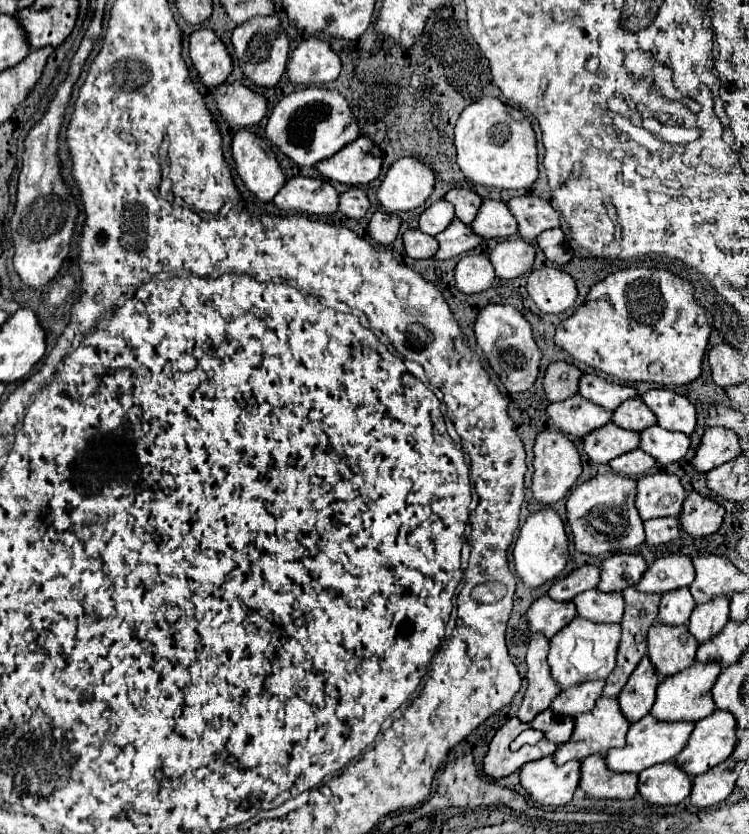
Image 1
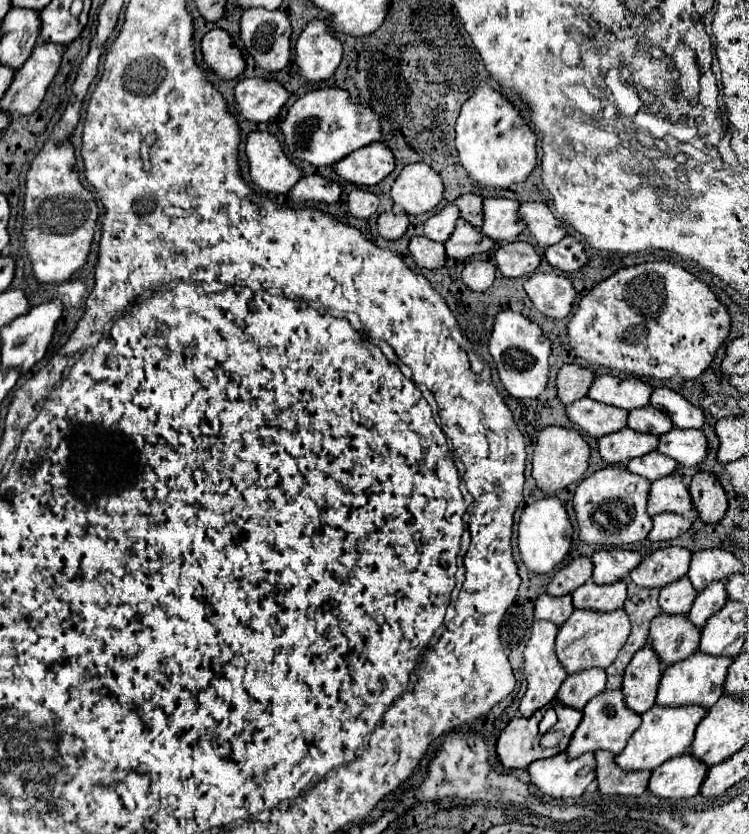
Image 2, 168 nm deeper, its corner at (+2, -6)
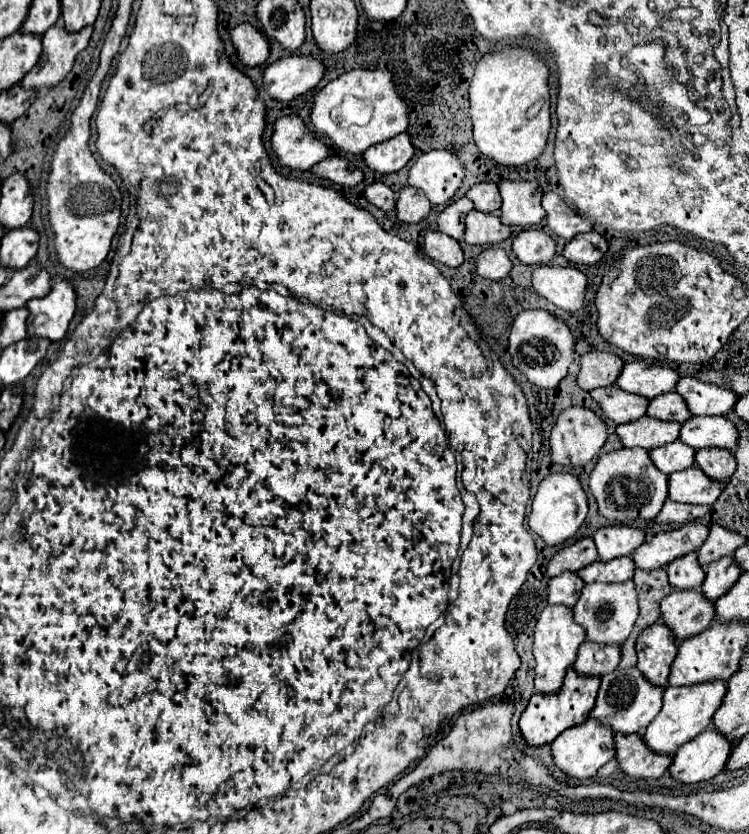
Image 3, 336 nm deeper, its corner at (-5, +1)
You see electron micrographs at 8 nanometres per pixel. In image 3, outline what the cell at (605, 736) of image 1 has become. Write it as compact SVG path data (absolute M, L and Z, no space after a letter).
M625 668L625 670L613 670L611 674L605 674L601 678L601 688L597 696L597 704L591 712L593 718L599 718L603 724L609 724L613 732L645 732L645 728L651 724L651 720L661 710L661 698L663 698L665 686L651 684L639 668Z

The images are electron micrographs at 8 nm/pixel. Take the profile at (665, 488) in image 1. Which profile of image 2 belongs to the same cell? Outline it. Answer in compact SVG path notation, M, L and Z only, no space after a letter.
M668 475L650 485L646 511L650 517L658 513L678 513L688 515L692 511L692 499L688 487L680 475Z

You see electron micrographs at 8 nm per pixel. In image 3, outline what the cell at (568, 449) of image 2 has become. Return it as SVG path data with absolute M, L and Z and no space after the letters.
M571 406L559 414L557 424L551 432L553 462L561 466L583 466L599 454L605 440L607 440L607 424L591 408Z

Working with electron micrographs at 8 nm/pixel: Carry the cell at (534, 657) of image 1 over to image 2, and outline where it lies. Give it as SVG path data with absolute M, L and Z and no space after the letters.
M534 621L532 625L532 637L524 649L524 675L528 681L528 689L520 701L520 715L522 717L532 717L532 713L536 709L546 707L554 697L556 691L560 689L560 685L564 683L564 679L568 677L568 673L564 671L564 667L560 667L556 655L554 655L554 639L556 639L556 625L548 623L548 621Z

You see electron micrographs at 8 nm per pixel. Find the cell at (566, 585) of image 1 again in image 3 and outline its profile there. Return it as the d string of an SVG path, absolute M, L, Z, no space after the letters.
M581 538L573 544L567 544L565 548L561 548L547 564L547 576L559 576L565 570L577 572L581 568L585 568L587 564L593 564L597 560L597 548L593 538Z

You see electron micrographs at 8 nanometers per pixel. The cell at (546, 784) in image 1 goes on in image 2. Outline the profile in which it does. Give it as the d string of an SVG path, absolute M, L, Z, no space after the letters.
M566 753L548 757L548 759L540 759L536 763L532 763L528 767L530 773L530 781L536 785L536 789L552 799L576 799L584 793L584 789L594 781L594 755L582 755L580 759L566 759Z

